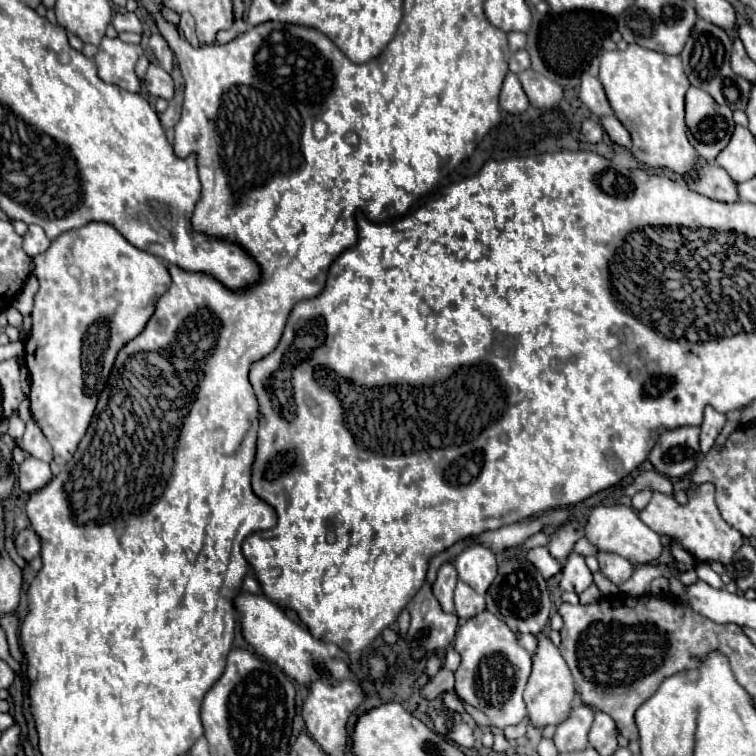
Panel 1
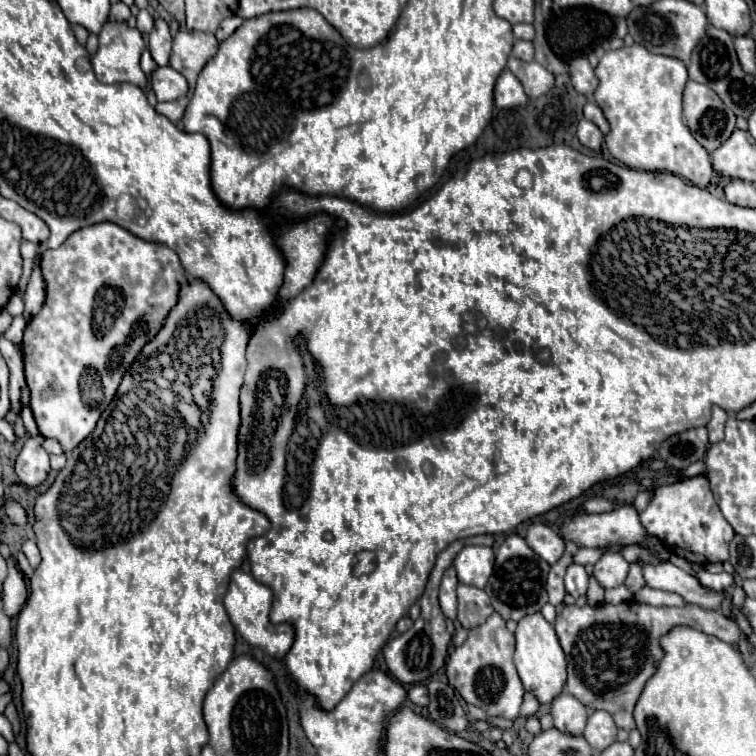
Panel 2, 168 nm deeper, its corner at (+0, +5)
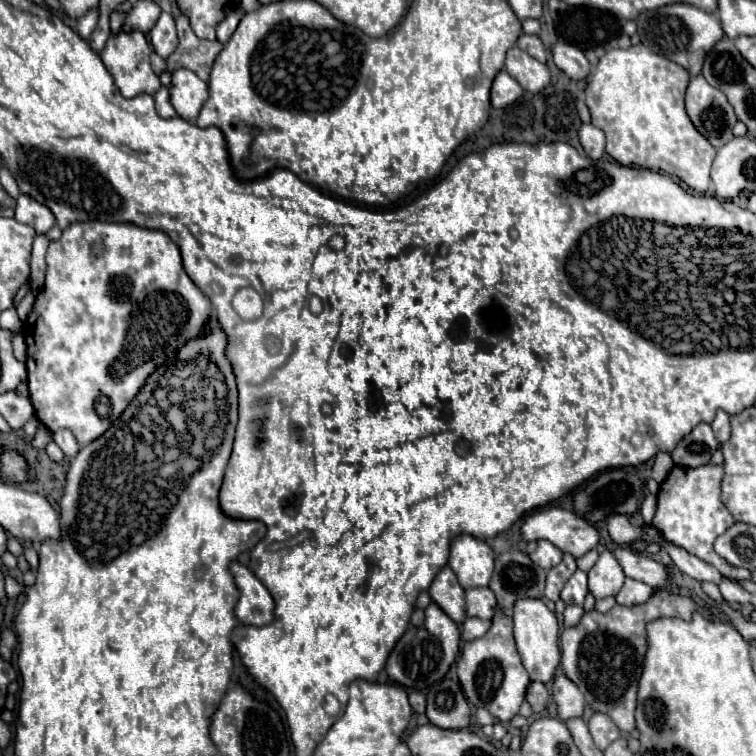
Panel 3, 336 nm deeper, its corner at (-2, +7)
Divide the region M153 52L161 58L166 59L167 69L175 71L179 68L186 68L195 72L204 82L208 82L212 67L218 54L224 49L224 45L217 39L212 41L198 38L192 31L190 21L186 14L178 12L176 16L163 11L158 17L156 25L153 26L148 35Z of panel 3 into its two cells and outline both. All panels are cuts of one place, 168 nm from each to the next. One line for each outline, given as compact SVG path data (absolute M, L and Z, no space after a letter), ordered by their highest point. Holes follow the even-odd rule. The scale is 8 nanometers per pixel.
M163 11L158 17L156 25L153 26L148 35L153 52L161 58L167 59L176 50L179 37L175 25L175 16Z
M184 13L176 14L175 25L179 43L176 50L166 59L167 69L171 71L179 68L192 70L207 83L214 62L224 49L224 45L217 39L210 41L198 38L192 31L188 16Z

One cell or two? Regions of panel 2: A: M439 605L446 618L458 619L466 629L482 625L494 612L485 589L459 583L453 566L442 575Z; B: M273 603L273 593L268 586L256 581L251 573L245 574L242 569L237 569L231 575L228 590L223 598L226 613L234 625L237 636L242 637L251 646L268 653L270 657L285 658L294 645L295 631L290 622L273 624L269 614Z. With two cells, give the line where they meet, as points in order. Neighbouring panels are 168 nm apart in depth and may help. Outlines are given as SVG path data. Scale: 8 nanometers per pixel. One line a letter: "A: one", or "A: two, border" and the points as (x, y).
A: two, border (459, 583), (456, 586), (457, 618)
B: one

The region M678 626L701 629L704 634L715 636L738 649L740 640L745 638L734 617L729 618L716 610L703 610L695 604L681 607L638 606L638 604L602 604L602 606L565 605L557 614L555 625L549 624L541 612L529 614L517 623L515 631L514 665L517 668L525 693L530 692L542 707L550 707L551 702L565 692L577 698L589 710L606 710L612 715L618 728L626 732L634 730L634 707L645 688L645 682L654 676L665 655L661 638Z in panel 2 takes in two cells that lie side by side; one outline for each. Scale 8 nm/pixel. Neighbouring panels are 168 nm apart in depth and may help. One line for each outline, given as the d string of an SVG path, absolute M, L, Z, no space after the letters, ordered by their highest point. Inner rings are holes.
M610 603L581 607L565 605L564 610L557 614L555 619L555 632L567 658L567 680L564 692L577 698L589 710L606 710L612 715L618 728L624 728L626 732L634 730L636 728L633 718L634 707L642 694L642 689L645 688L645 682L654 676L665 655L661 638L678 626L701 629L704 634L715 636L736 649L739 648L740 640L745 638L734 617L729 618L721 611L703 610L695 604L685 604L681 607L638 606L638 604L612 606Z
M541 612L529 614L517 623L513 660L525 693L533 694L542 707L550 707L551 702L564 692L567 658L555 632L555 625L549 624Z

